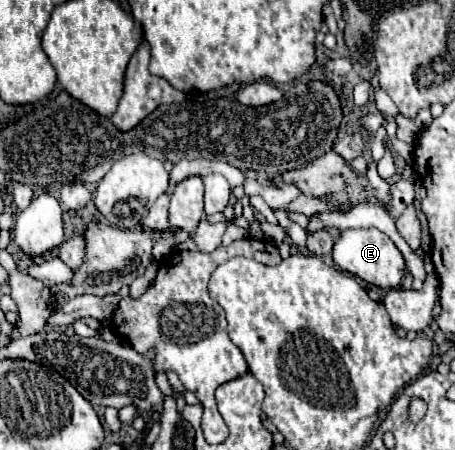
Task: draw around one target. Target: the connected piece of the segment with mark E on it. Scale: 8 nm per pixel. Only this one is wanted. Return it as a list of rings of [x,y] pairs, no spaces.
[[[356,228],[356,230],[342,230],[332,248],[334,266],[344,272],[350,272],[368,284],[380,286],[384,290],[398,288],[404,278],[404,256],[394,246],[394,242],[376,228]]]

